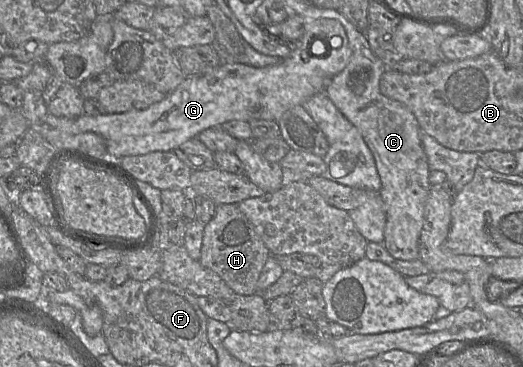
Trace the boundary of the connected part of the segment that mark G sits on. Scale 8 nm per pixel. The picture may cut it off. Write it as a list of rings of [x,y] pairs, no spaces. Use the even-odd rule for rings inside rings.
[[[303,16],[289,19],[300,24],[301,38],[295,44],[288,44],[291,46],[289,55],[277,65],[255,68],[242,63],[221,63],[205,74],[185,77],[165,98],[146,109],[97,116],[82,114],[76,118],[57,117],[47,113],[44,125],[69,134],[99,134],[105,141],[108,157],[118,160],[124,156],[174,151],[202,131],[221,127],[232,120],[277,122],[287,110],[303,105],[312,96],[323,93],[333,77],[347,66],[352,55],[345,29],[338,21],[315,20]],[[334,36],[342,39],[342,45],[338,49],[328,49],[325,54],[325,45]]]

